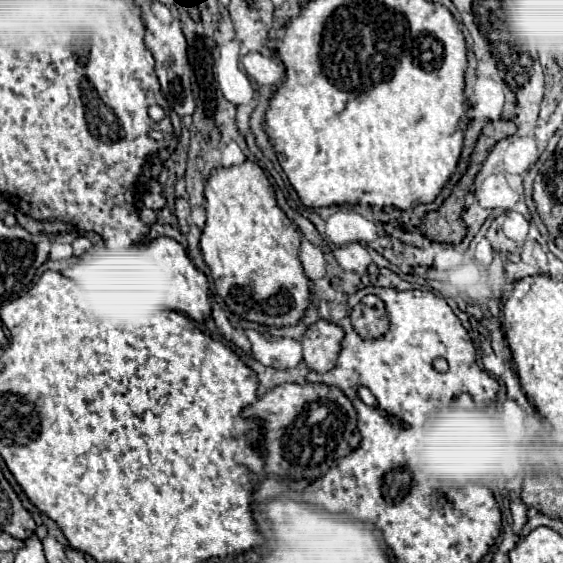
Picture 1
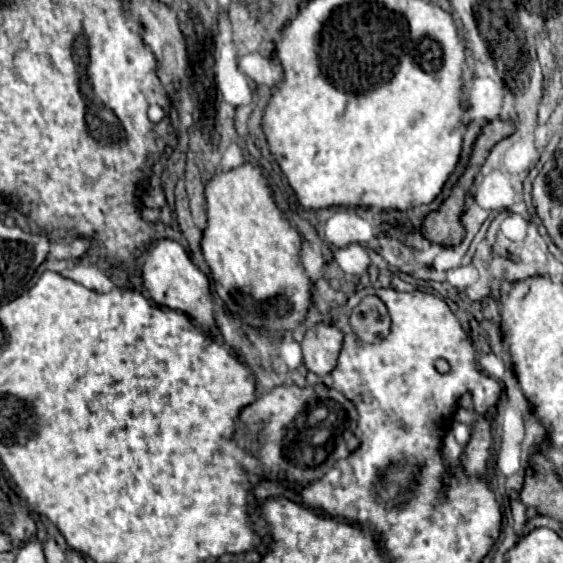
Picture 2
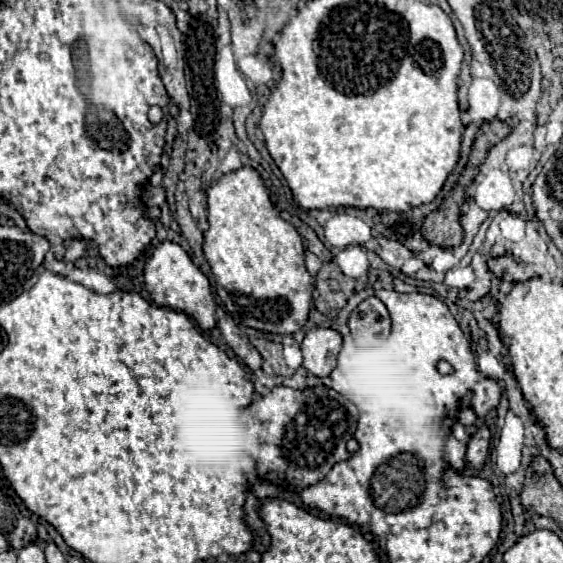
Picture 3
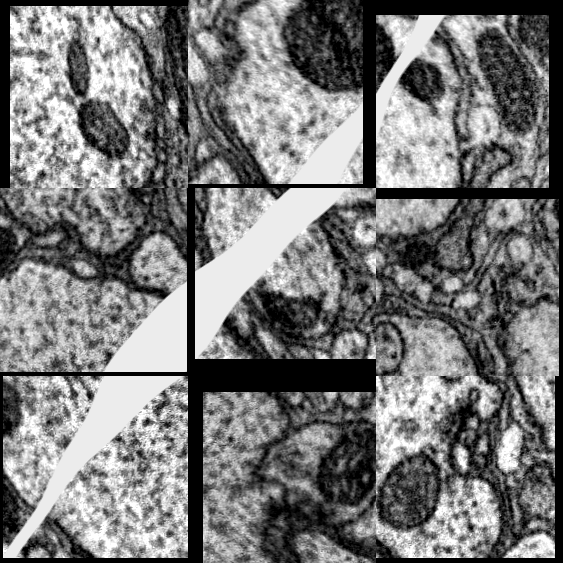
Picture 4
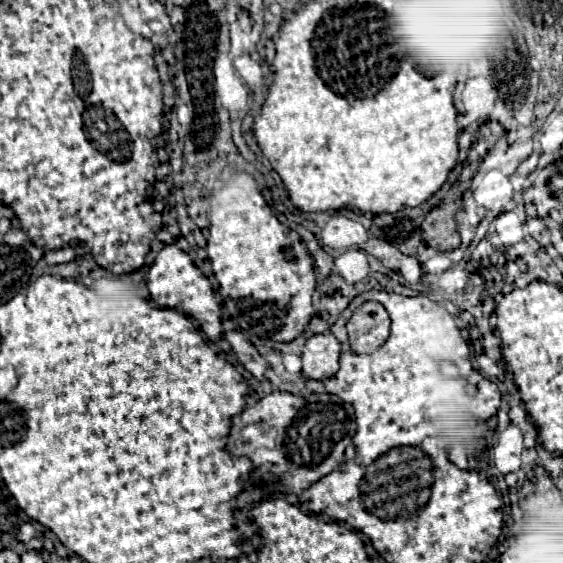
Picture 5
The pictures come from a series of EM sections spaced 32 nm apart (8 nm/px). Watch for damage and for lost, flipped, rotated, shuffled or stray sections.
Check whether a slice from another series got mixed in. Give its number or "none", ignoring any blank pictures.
none

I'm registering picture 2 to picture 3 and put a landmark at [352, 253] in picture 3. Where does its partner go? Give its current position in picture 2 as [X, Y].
[352, 253]

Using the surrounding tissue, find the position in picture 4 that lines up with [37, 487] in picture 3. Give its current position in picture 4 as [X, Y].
[33, 477]

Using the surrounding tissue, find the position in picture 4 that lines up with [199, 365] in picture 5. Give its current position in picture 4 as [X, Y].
[238, 398]

